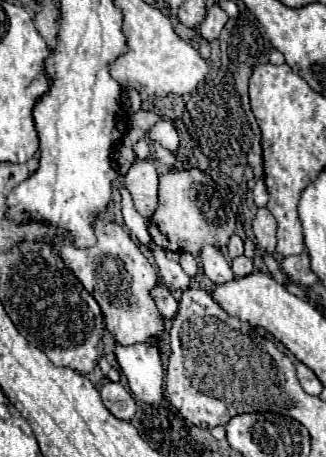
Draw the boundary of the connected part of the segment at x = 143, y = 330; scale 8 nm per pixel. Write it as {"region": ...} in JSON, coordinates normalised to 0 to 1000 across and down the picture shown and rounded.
{"region":[[[301,475],[288,484],[294,532],[270,545],[239,545],[227,532],[178,523],[178,549],[202,584],[233,602],[258,632],[301,659],[325,716],[362,755],[479,755],[491,764],[503,737],[503,694],[491,689],[466,632],[485,624],[485,597],[436,558],[399,514],[356,488]]]}

